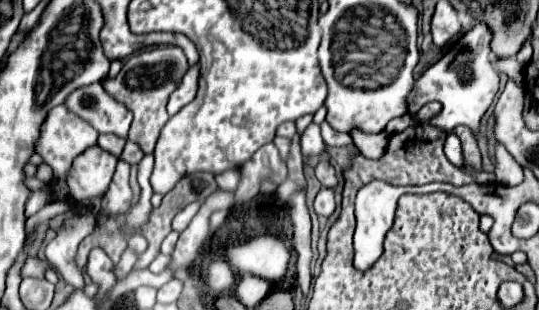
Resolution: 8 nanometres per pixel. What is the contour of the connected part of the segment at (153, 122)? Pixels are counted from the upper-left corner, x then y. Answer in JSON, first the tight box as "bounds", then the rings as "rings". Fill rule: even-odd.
{"bounds":[102,47,188,153],"rings":[[[158,47],[152,51],[144,51],[144,53],[134,53],[120,69],[120,73],[112,79],[104,79],[102,87],[122,105],[126,105],[132,115],[132,127],[130,127],[130,135],[128,139],[138,143],[140,149],[144,153],[152,153],[154,151],[154,143],[158,141],[158,135],[162,131],[162,127],[166,125],[168,111],[166,111],[166,103],[170,99],[170,93],[178,87],[178,83],[182,81],[184,73],[188,71],[188,59],[184,55],[184,51],[180,47]]]}

